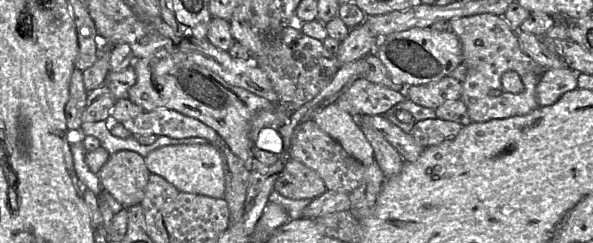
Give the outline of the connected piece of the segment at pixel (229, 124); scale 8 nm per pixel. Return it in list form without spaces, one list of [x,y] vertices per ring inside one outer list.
[[[172,57],[137,59],[133,67],[136,82],[128,91],[128,98],[133,103],[146,111],[164,107],[199,120],[222,137],[249,172],[254,171],[253,152],[257,151],[257,148],[253,146],[249,136],[250,122],[257,111],[274,109],[274,104],[241,87],[229,84],[216,73],[193,62],[174,61]]]

